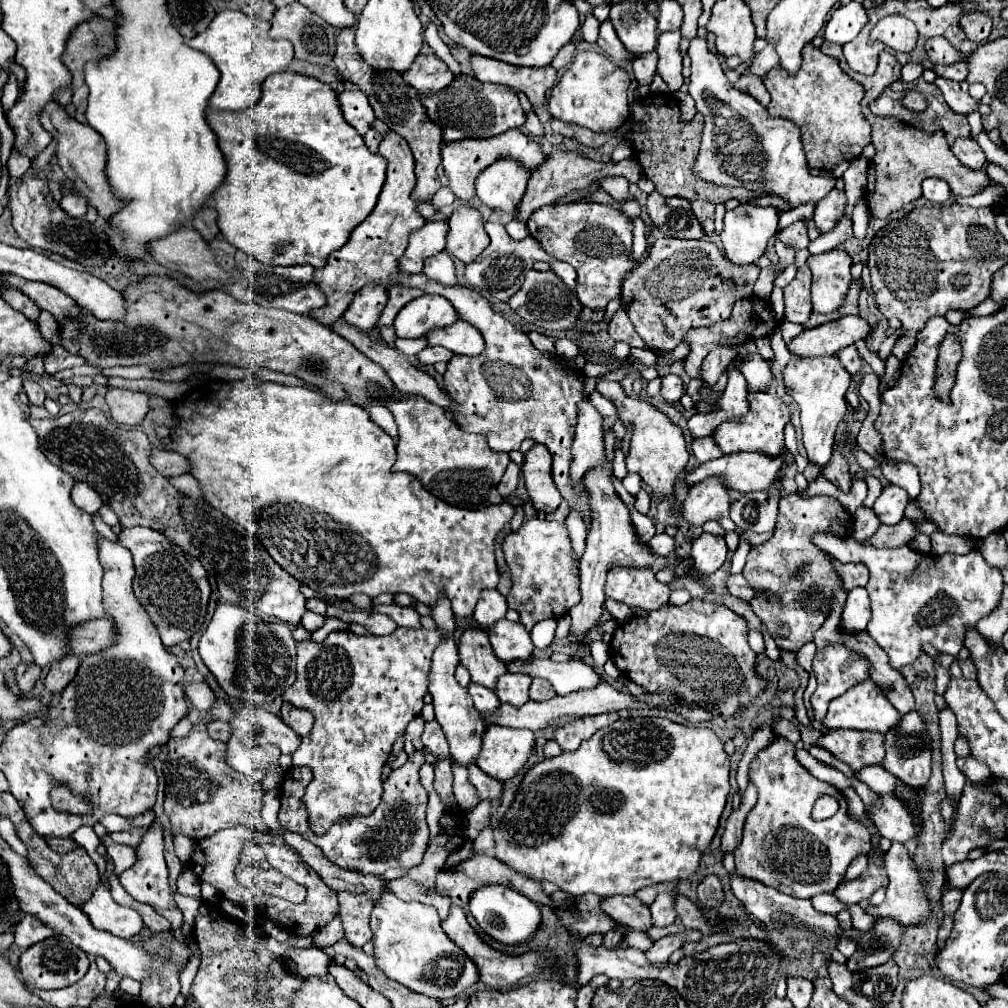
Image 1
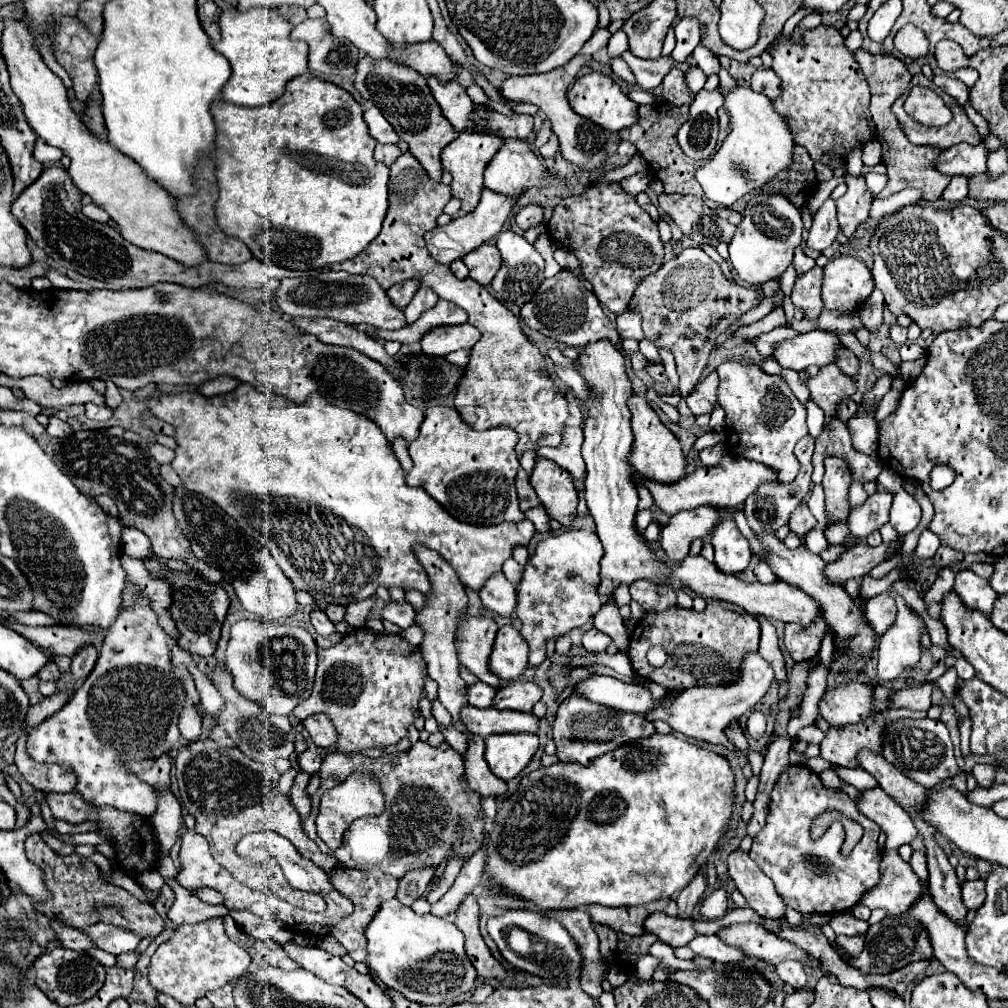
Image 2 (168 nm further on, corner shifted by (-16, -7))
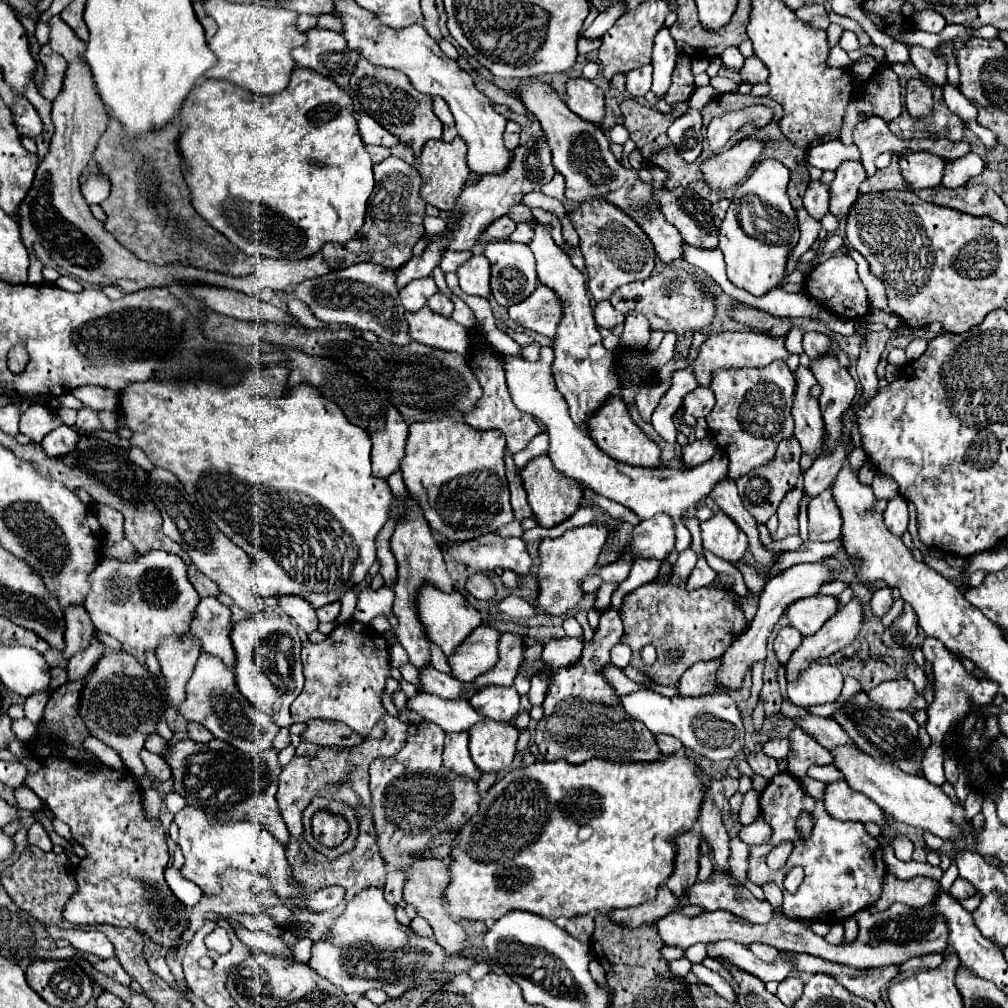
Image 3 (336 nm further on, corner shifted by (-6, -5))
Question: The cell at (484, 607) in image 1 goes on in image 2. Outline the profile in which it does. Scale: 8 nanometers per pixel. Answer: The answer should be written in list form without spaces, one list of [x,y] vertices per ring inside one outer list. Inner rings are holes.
[[[496,573],[492,575],[480,589],[480,599],[484,603],[486,609],[502,615],[502,617],[510,617],[514,607],[516,607],[516,591],[512,587],[512,583],[506,581],[504,573]]]

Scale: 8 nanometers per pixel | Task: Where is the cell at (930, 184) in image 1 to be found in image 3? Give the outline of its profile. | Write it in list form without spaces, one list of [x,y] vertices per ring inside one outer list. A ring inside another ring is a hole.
[[[968,153],[956,161],[948,161],[946,169],[944,169],[944,179],[942,185],[956,189],[960,185],[964,185],[968,179],[980,175],[984,171],[984,161],[980,155],[976,153]]]

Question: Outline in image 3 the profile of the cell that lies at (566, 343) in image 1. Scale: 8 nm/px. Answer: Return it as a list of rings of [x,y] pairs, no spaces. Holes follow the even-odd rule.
[[[542,347],[540,355],[542,355],[542,359],[538,363],[530,363],[522,357],[506,355],[504,369],[506,369],[508,389],[510,389],[510,395],[512,395],[512,401],[516,403],[516,407],[524,413],[534,415],[546,427],[546,431],[550,435],[548,455],[554,461],[554,467],[560,473],[564,473],[566,477],[572,477],[578,483],[590,487],[592,491],[632,509],[640,519],[650,519],[656,513],[672,515],[676,533],[676,551],[680,553],[680,551],[688,549],[692,537],[683,523],[682,517],[690,509],[696,509],[720,481],[730,479],[728,477],[730,461],[726,459],[726,453],[718,451],[710,461],[706,461],[698,467],[692,467],[692,469],[672,469],[672,467],[644,469],[644,467],[632,467],[632,465],[610,459],[570,419],[566,401],[562,399],[562,395],[558,393],[558,389],[554,385],[554,377],[552,377],[554,351],[552,351],[552,347]]]

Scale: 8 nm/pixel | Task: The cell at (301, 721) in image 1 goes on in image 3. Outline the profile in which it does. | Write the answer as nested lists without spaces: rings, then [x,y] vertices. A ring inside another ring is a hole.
[[[310,719],[306,729],[302,731],[300,739],[316,743],[316,745],[340,745],[340,747],[354,747],[362,743],[362,735],[356,735],[350,727],[340,721],[328,719]]]

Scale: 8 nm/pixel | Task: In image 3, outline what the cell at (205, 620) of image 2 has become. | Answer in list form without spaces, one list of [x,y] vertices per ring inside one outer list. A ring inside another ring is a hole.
[[[216,597],[200,599],[192,615],[192,627],[188,633],[198,639],[202,653],[216,655],[226,665],[234,665],[230,629],[230,609],[224,607]]]

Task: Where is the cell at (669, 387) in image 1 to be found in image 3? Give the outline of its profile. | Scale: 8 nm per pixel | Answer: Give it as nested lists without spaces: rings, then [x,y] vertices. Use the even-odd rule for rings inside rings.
[[[696,387],[684,397],[684,411],[696,419],[706,417],[714,407],[714,391],[710,387]]]

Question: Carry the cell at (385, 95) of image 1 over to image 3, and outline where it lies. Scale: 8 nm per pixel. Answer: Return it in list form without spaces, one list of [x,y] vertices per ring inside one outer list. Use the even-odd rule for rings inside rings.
[[[360,59],[350,77],[350,83],[354,87],[354,93],[364,113],[376,119],[392,135],[396,135],[400,143],[410,145],[414,155],[422,151],[428,139],[442,139],[442,123],[432,111],[432,99],[428,95],[422,95],[420,91],[414,91],[414,85],[410,83],[410,79],[406,79],[406,75],[402,75],[400,71],[376,67]]]

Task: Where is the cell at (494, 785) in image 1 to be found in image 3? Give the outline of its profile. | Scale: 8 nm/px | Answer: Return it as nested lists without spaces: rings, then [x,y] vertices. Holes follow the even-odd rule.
[[[446,733],[446,745],[444,745],[444,765],[462,775],[478,781],[482,777],[482,771],[474,767],[474,761],[468,753],[468,733]]]

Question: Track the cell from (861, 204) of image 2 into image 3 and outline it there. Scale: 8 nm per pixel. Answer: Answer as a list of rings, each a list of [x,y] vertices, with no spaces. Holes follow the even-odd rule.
[[[844,161],[836,169],[836,179],[830,185],[830,211],[838,219],[846,219],[850,207],[856,203],[860,195],[860,185],[866,179],[866,171],[858,161]]]

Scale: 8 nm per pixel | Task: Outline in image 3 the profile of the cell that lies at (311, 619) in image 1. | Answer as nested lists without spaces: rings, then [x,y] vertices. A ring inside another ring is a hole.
[[[286,595],[280,597],[280,607],[296,621],[298,627],[302,627],[306,633],[316,631],[318,629],[318,617],[314,607],[310,607],[310,603],[306,603],[306,599],[294,597],[294,595]]]

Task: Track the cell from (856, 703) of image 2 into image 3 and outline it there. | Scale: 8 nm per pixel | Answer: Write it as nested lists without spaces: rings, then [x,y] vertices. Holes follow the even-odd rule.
[[[812,663],[796,683],[788,683],[788,697],[798,707],[824,705],[840,695],[844,677],[832,665]]]

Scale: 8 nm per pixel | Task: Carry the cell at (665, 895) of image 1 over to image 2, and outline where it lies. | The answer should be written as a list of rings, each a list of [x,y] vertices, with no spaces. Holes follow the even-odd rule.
[[[700,869],[698,875],[688,883],[688,887],[684,887],[680,891],[680,895],[676,897],[676,903],[678,903],[678,909],[680,909],[680,917],[692,917],[694,903],[698,903],[702,899],[704,889],[706,889],[706,877],[704,877],[704,871]]]

